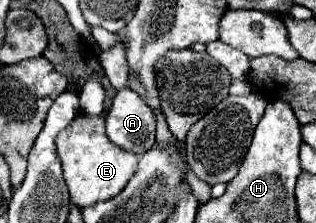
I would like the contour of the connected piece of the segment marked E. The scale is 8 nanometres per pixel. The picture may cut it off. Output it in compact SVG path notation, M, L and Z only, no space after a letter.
M83 111L77 113L77 117L67 125L55 139L57 155L63 163L63 175L65 183L69 187L71 203L77 207L89 207L97 201L111 199L127 185L131 175L137 169L137 155L127 153L125 149L119 149L111 145L109 137L105 135L105 117L103 115L87 115Z

